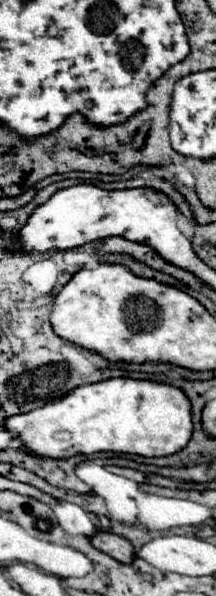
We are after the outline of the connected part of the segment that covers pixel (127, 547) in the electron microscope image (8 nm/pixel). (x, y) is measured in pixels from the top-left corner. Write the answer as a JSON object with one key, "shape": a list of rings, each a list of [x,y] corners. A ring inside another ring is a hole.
{"shape":[[[101,531],[101,533],[95,533],[91,537],[91,543],[95,549],[111,555],[113,559],[121,561],[121,563],[131,563],[135,559],[135,551],[133,551],[133,545],[125,539],[125,537],[119,537],[115,533],[109,533],[109,531]]]}

